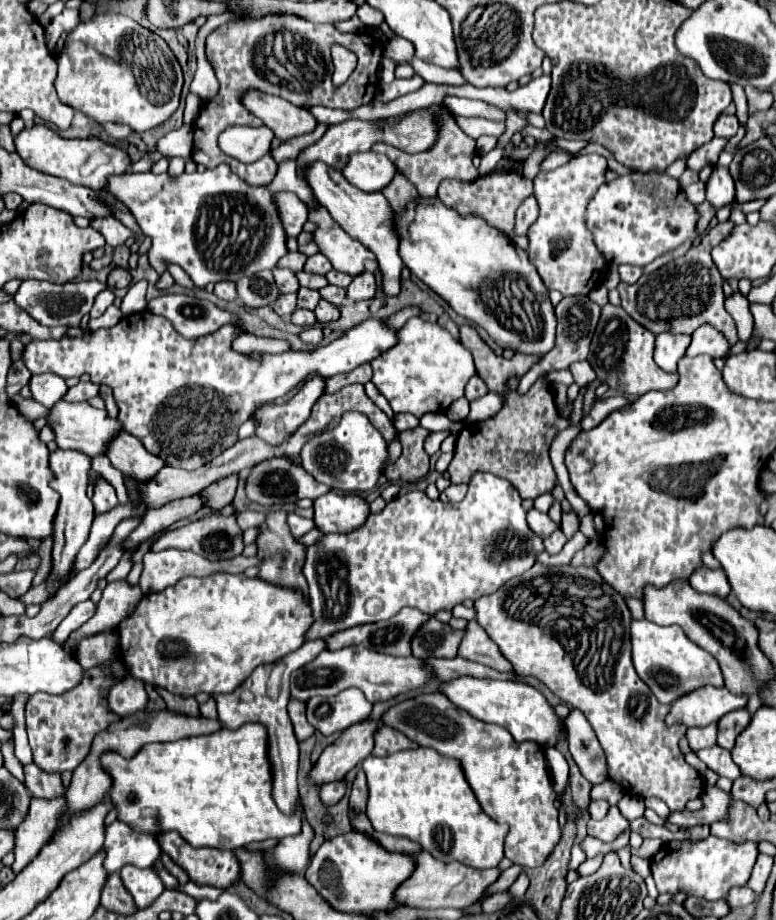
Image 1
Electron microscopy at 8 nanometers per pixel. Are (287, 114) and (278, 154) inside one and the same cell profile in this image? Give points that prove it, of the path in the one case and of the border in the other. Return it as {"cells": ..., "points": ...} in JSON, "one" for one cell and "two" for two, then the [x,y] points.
{"cells":"two","points":[[281,142],[301,136],[302,134],[309,134],[319,124]]}

